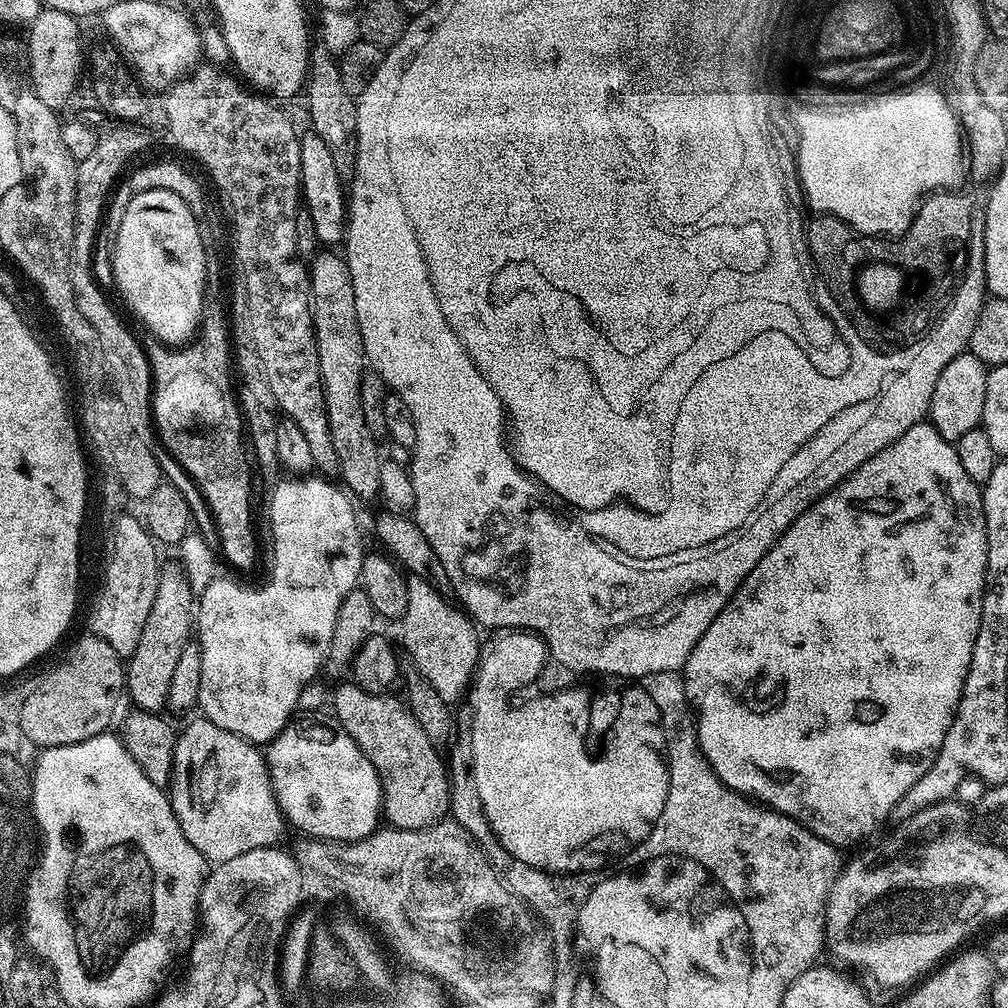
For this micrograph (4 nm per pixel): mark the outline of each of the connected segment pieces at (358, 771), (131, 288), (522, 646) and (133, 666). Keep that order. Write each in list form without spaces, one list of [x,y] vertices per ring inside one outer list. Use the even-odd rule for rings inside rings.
[[[304,714],[299,718],[289,720],[288,725],[280,731],[279,735],[266,748],[268,773],[272,778],[272,788],[276,791],[276,800],[280,803],[280,809],[284,812],[285,819],[291,824],[291,827],[293,824],[298,831],[305,832],[305,837],[308,838],[327,840],[329,842],[365,840],[367,836],[371,836],[373,832],[377,831],[378,825],[381,823],[379,820],[382,820],[384,790],[380,787],[380,775],[376,773],[374,766],[370,762],[370,758],[366,758],[366,754],[358,746],[358,742],[354,742],[354,738],[350,738],[350,734],[346,734],[346,730],[340,727],[339,723],[331,722],[332,724],[327,724],[323,720],[324,716],[320,714]]]
[[[146,190],[135,192],[127,201],[122,222],[114,233],[116,249],[112,252],[112,276],[120,287],[132,312],[148,327],[147,331],[164,344],[183,346],[197,335],[201,325],[204,304],[206,262],[204,261],[202,238],[196,225],[195,214],[170,190]]]
[[[497,628],[492,636],[483,641],[480,646],[480,657],[476,663],[476,674],[471,685],[476,687],[476,742],[474,762],[470,767],[472,781],[476,787],[476,796],[484,808],[486,818],[498,838],[498,842],[518,862],[526,862],[526,866],[540,868],[544,872],[557,874],[583,874],[585,872],[599,873],[609,867],[611,860],[624,856],[628,851],[639,849],[640,843],[651,834],[652,828],[662,814],[662,806],[666,806],[668,793],[668,766],[664,755],[664,731],[660,725],[658,706],[654,706],[654,698],[644,692],[643,687],[624,688],[621,692],[608,692],[605,696],[591,696],[584,688],[568,688],[565,692],[556,692],[553,696],[540,696],[521,708],[512,705],[512,695],[520,692],[540,672],[540,655],[545,655],[546,648],[539,636],[529,634],[524,630],[514,628]],[[598,820],[606,820],[606,832],[616,838],[600,836],[604,828],[598,828]],[[562,828],[588,828],[592,838],[578,838],[578,844],[562,844],[562,850],[546,850],[546,834],[562,834]]]
[[[183,575],[168,576],[161,579],[150,618],[142,626],[142,638],[134,654],[126,660],[126,696],[136,703],[140,712],[163,713],[168,703],[170,682],[178,667],[178,658],[190,642],[194,632],[194,588]]]

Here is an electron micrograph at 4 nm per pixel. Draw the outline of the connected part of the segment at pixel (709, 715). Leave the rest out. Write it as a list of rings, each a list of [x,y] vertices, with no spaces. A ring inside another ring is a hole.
[[[921,422],[910,426],[910,430],[906,430],[906,434],[902,434],[902,438],[898,438],[890,446],[886,446],[886,450],[874,454],[874,458],[862,462],[862,466],[858,466],[858,470],[849,474],[837,488],[831,488],[821,500],[815,500],[780,535],[778,542],[774,542],[774,546],[770,546],[770,550],[762,558],[762,562],[758,562],[758,566],[754,566],[754,570],[750,570],[750,574],[744,579],[742,586],[738,586],[738,590],[730,598],[730,602],[726,602],[726,606],[718,614],[718,618],[714,618],[714,622],[710,622],[710,630],[706,630],[706,634],[702,634],[698,646],[694,646],[690,658],[684,663],[682,669],[684,689],[694,709],[698,742],[702,754],[708,759],[708,764],[714,770],[716,777],[727,788],[732,788],[740,795],[763,804],[765,808],[771,808],[773,812],[780,812],[782,815],[796,820],[818,838],[833,844],[837,850],[844,850],[847,844],[856,844],[859,840],[866,839],[888,815],[891,817],[895,813],[897,802],[908,793],[910,786],[914,786],[914,782],[921,780],[926,774],[926,770],[930,770],[930,766],[934,766],[934,758],[938,758],[938,750],[942,750],[942,742],[946,742],[946,730],[950,730],[956,717],[956,707],[964,689],[966,674],[970,670],[974,638],[978,638],[978,626],[982,622],[982,598],[984,597],[987,557],[986,518],[984,517],[984,498],[981,485],[974,483],[967,476],[966,470],[962,470],[962,462],[958,462],[955,443],[942,438],[942,434],[938,434],[938,430],[931,422]]]

